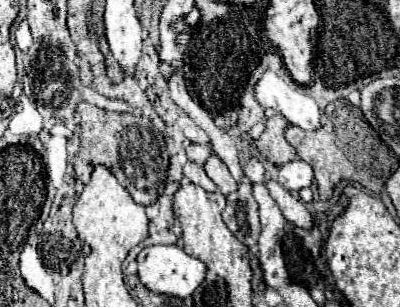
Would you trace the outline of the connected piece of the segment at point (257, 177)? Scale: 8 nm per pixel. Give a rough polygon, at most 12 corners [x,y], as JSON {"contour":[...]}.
{"contour":[[250,158],[244,174],[250,182],[264,182],[264,166],[258,158]]}

